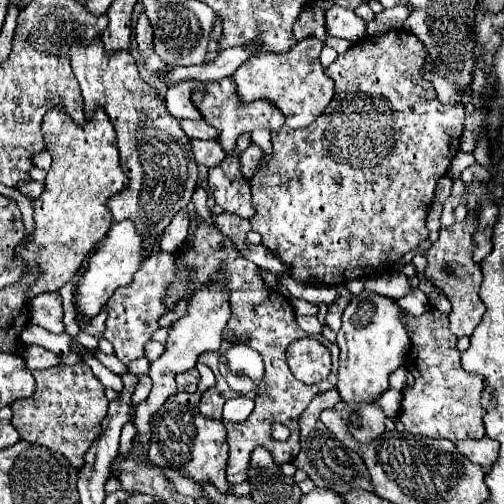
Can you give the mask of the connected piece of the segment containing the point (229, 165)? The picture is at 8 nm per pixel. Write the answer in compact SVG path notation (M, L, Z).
M228 155L222 165L208 171L208 189L212 191L216 205L224 211L236 213L244 219L250 219L256 213L252 207L250 179L244 179L238 155Z

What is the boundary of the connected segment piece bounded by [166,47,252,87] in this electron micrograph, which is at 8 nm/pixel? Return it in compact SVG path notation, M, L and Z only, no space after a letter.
M234 47L220 51L220 55L212 63L202 63L202 65L192 65L192 67L172 67L166 75L168 87L176 85L184 79L194 79L194 81L220 81L228 75L234 75L234 71L252 55L252 49L244 47Z

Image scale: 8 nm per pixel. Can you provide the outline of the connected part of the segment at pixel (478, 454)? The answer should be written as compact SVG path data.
M482 437L482 439L462 439L456 441L458 451L466 455L470 461L480 463L484 469L490 469L496 455L498 455L498 443L494 439Z

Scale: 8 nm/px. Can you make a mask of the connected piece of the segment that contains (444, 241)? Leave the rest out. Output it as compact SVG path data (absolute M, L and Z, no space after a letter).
M476 217L472 221L466 219L462 223L454 223L448 229L440 229L438 241L434 241L426 253L426 259L428 259L426 279L430 279L452 303L450 329L456 337L464 337L464 335L470 337L472 331L480 325L480 319L484 315L484 303L478 295L480 283L482 283L482 271L480 271L480 265L472 261L474 227L476 227Z

